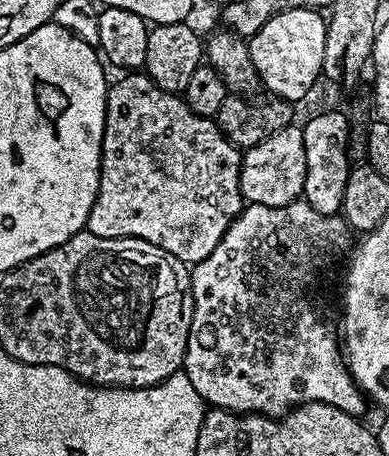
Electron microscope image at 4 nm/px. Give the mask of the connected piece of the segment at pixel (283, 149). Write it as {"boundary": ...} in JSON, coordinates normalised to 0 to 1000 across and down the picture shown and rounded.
{"boundary":[[[753,270],[717,283],[674,314],[625,329],[617,357],[617,425],[643,450],[725,454],[763,439],[781,421],[787,393],[787,322],[781,287]]]}

